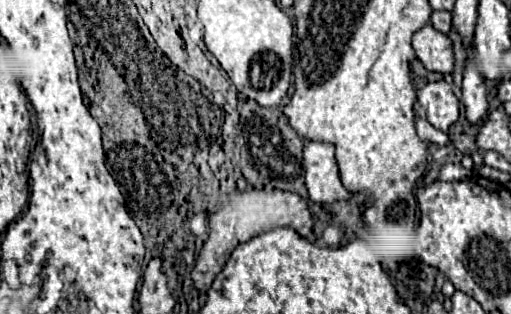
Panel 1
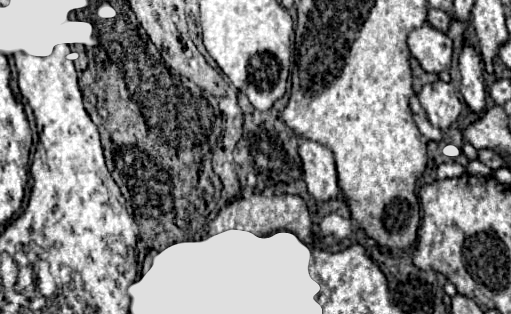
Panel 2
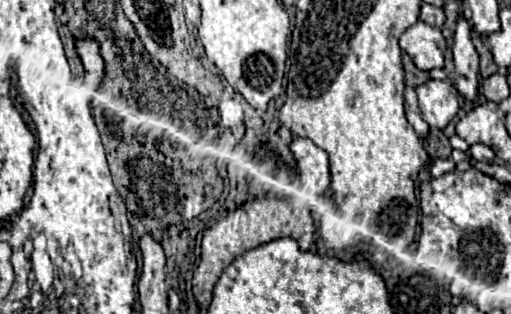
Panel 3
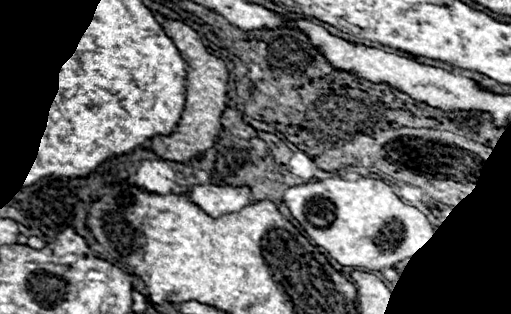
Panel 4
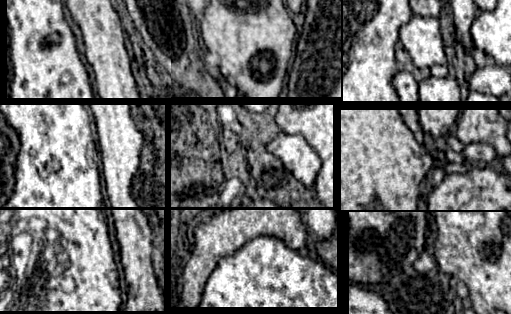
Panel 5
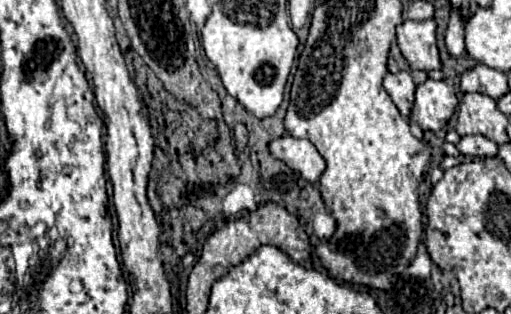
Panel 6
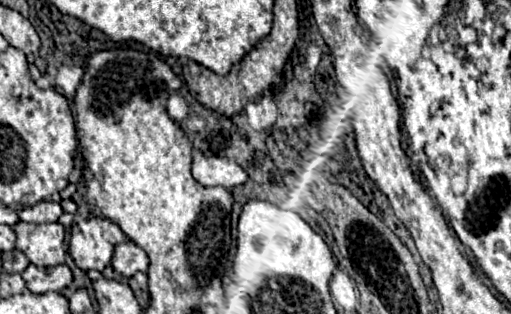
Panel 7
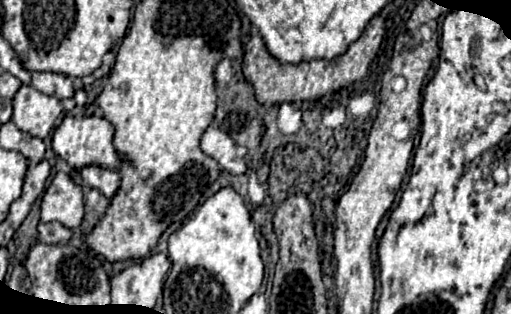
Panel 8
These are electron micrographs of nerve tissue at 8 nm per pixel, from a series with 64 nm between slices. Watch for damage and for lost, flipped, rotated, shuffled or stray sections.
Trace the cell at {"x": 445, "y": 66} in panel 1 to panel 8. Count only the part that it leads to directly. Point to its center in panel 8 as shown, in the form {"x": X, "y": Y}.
{"x": 62, "y": 203}

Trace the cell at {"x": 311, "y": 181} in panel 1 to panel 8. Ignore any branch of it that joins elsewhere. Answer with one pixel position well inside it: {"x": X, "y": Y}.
{"x": 217, "y": 143}

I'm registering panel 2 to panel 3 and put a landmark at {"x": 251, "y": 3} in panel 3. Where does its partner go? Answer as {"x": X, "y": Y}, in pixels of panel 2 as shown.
{"x": 254, "y": 5}

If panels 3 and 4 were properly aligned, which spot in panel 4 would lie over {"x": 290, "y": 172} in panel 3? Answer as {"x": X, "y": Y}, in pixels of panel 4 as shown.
{"x": 220, "y": 179}

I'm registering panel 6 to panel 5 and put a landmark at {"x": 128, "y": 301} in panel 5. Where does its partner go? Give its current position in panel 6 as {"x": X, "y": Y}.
{"x": 135, "y": 305}

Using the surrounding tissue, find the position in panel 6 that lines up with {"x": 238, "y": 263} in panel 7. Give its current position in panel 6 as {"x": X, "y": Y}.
{"x": 291, "y": 61}

